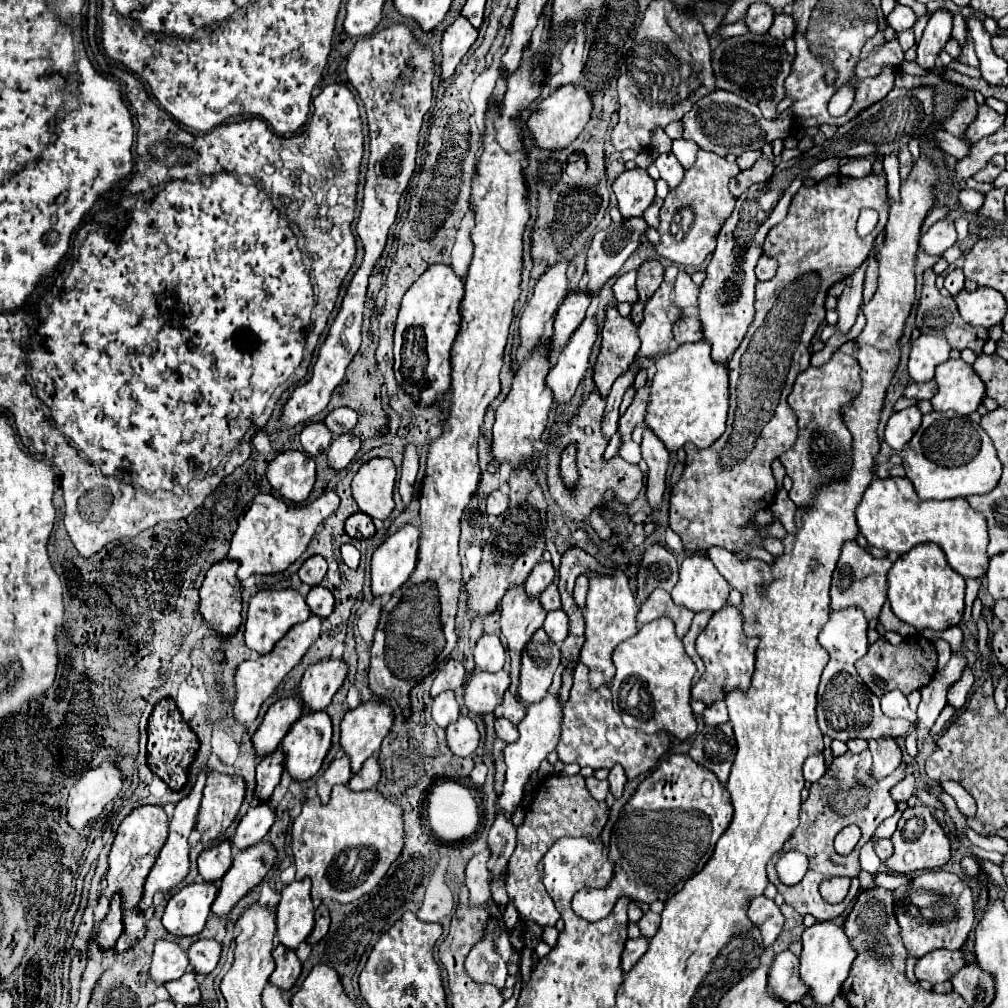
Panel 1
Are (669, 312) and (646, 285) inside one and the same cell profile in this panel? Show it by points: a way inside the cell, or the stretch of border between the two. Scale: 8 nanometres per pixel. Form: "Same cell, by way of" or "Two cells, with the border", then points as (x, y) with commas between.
Two cells, with the border (639, 324), (643, 320), (645, 303), (654, 295), (654, 292), (663, 282), (665, 269)

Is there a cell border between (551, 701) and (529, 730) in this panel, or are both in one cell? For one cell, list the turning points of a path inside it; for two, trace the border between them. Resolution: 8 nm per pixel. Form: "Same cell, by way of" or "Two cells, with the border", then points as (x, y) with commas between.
Same cell, by way of (541, 718)

